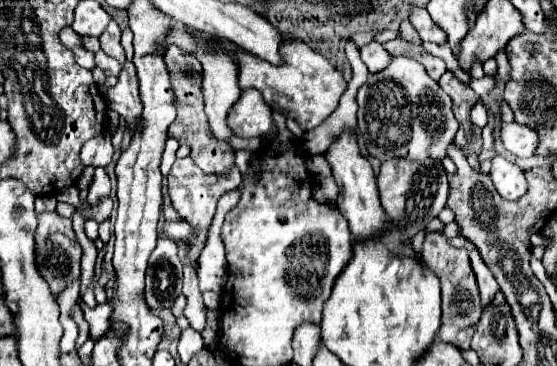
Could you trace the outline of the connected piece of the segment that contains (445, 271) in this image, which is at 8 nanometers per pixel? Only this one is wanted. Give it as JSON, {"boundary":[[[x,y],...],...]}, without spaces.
{"boundary":[[[432,232],[424,240],[424,250],[422,250],[420,260],[434,274],[438,274],[440,284],[442,284],[442,326],[438,330],[438,338],[442,342],[450,342],[458,348],[468,350],[470,340],[472,340],[474,330],[476,330],[476,324],[478,324],[480,314],[482,314],[478,288],[476,288],[472,266],[468,260],[468,250],[466,248],[452,248],[442,234]]]}

